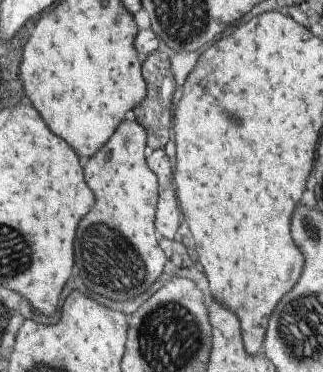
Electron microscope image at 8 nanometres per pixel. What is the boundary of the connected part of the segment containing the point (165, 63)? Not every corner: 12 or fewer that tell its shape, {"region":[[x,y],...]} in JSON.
{"region":[[161,50],[146,55],[146,96],[132,109],[145,146],[168,140],[174,78]]}

